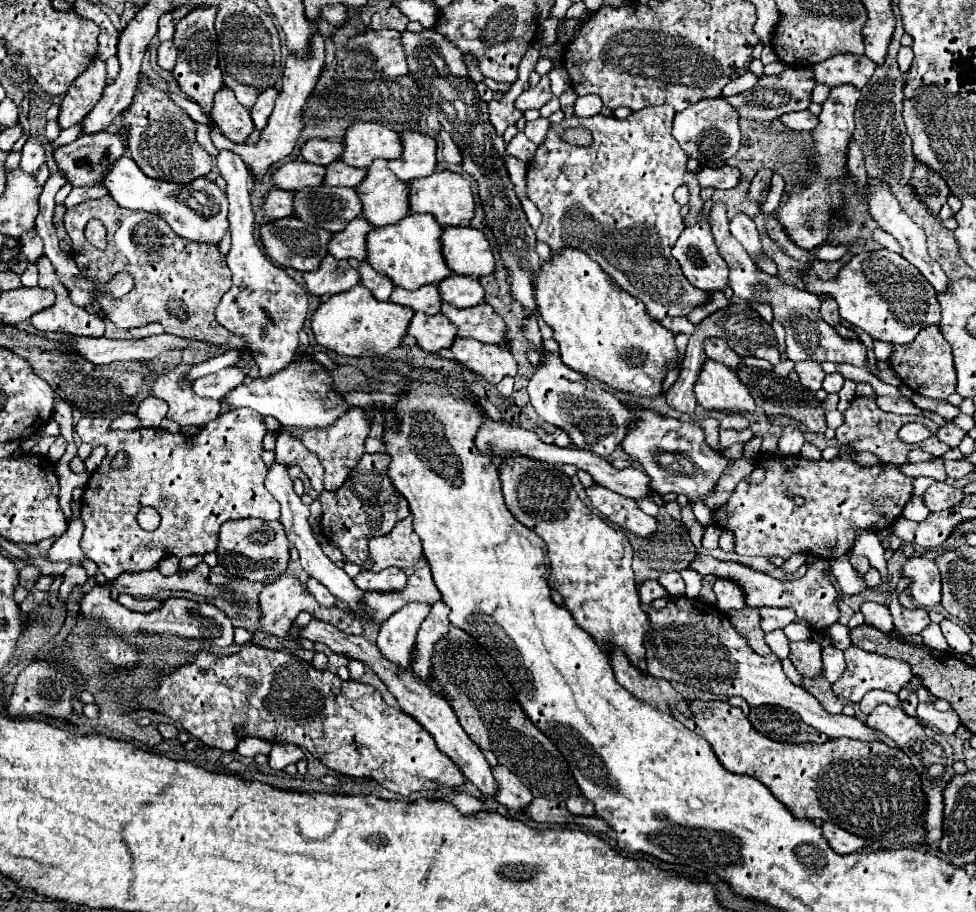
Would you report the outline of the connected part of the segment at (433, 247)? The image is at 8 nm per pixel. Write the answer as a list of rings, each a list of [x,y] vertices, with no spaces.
[[[412,213],[394,225],[372,229],[368,235],[368,263],[378,273],[386,273],[394,281],[394,285],[408,291],[416,291],[418,287],[430,283],[438,285],[452,275],[442,255],[442,231],[444,227],[432,215],[418,213]]]

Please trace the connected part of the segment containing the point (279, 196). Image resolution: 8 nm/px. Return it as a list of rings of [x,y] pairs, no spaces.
[[[276,189],[272,191],[266,201],[264,201],[264,211],[270,219],[282,219],[282,217],[290,217],[294,215],[294,201],[292,201],[294,193],[292,191],[284,191],[284,189]]]

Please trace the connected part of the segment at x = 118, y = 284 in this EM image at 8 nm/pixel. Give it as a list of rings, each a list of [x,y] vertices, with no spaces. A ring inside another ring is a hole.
[[[126,271],[116,273],[108,285],[98,285],[98,289],[102,289],[102,291],[110,291],[116,299],[122,297],[122,295],[126,295],[132,287],[134,287],[134,279],[132,279],[132,275],[126,273]]]

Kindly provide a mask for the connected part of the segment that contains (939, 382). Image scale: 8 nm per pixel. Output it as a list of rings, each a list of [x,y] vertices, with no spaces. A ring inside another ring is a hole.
[[[930,325],[928,329],[922,329],[916,339],[908,345],[896,345],[892,355],[888,357],[888,365],[894,369],[894,373],[902,379],[904,385],[908,385],[914,393],[928,397],[928,399],[946,399],[956,389],[956,371],[952,361],[952,349],[948,341],[944,341],[940,329],[936,325]]]

